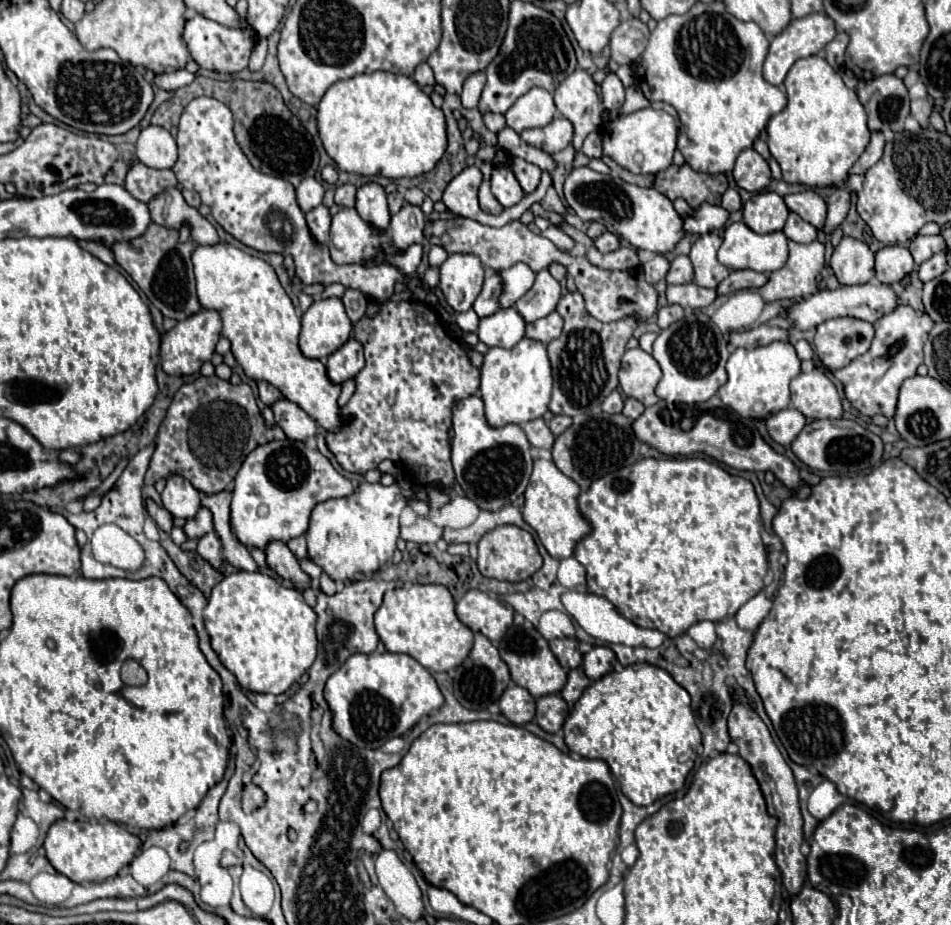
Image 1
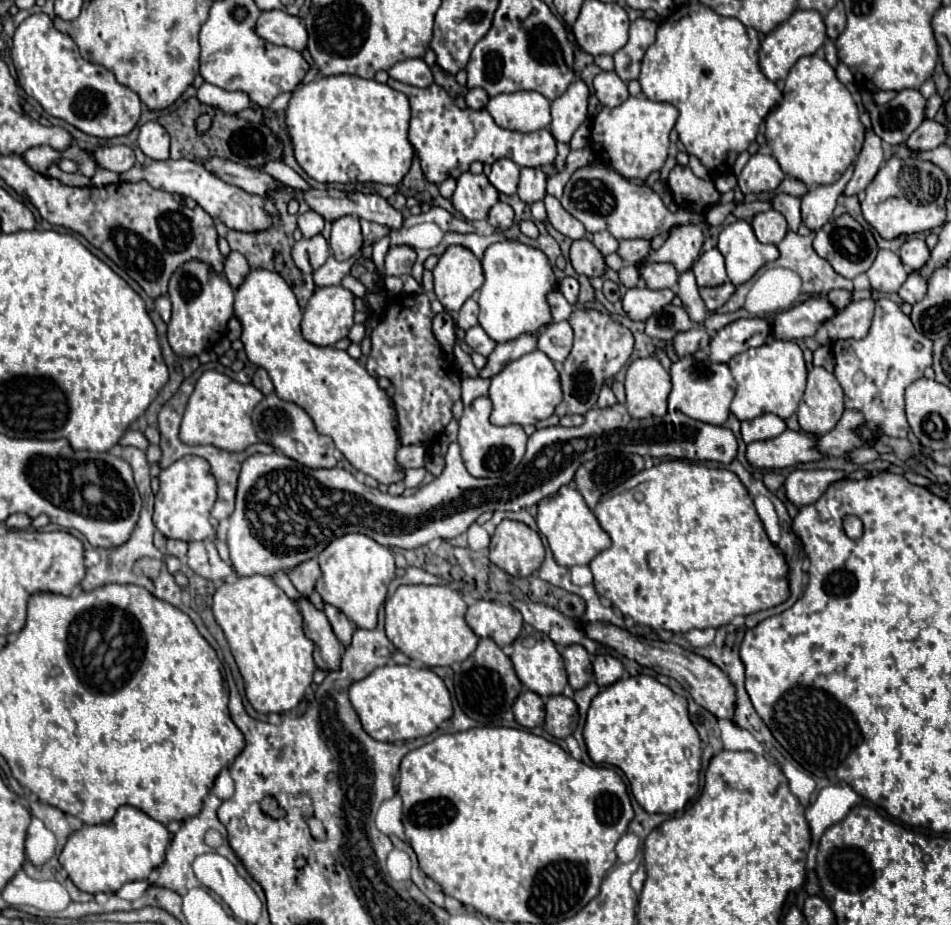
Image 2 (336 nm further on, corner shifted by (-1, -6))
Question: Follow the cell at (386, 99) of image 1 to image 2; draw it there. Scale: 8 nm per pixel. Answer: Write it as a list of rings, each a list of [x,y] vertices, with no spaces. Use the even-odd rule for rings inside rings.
[[[339,74],[339,76],[321,76],[319,80],[313,80],[309,84],[299,84],[293,94],[291,94],[291,100],[285,108],[285,126],[287,126],[287,132],[291,136],[291,144],[293,144],[293,154],[295,154],[295,160],[297,164],[307,172],[309,178],[321,182],[321,184],[347,184],[349,182],[349,176],[347,176],[347,168],[351,164],[355,164],[359,168],[359,176],[357,176],[357,182],[379,182],[379,184],[399,184],[403,180],[403,176],[407,174],[409,166],[411,166],[411,160],[413,160],[413,146],[409,144],[409,138],[407,138],[407,130],[409,130],[409,118],[411,118],[411,108],[409,108],[409,100],[403,92],[397,92],[393,88],[389,88],[387,84],[379,84],[375,80],[365,80],[365,78],[359,78],[359,76],[353,76],[353,74]]]

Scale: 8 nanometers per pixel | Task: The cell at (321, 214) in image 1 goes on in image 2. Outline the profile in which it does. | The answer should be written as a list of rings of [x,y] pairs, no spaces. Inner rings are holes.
[[[321,234],[313,238],[303,238],[293,246],[293,260],[301,272],[309,274],[315,272],[319,266],[325,264],[327,258],[329,258],[329,244]]]

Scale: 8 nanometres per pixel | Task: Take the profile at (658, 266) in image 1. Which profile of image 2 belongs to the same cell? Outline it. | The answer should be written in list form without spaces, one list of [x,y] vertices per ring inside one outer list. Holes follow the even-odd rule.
[[[647,264],[641,272],[647,288],[651,290],[661,290],[661,288],[675,288],[679,274],[675,266],[671,264]]]

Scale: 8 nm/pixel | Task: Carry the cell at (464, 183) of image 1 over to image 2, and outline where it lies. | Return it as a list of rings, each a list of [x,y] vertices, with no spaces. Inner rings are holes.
[[[463,172],[457,178],[457,188],[451,198],[455,210],[459,210],[465,220],[483,220],[487,218],[489,210],[499,200],[499,192],[491,182],[485,178],[485,174],[471,174]]]

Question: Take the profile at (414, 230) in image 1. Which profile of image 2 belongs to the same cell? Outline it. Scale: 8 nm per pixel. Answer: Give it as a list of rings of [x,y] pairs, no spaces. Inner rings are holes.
[[[393,246],[385,256],[385,276],[405,276],[411,274],[415,262],[415,250],[409,246]]]

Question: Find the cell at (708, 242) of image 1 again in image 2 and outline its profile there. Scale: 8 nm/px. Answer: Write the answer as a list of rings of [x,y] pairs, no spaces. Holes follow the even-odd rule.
[[[711,248],[699,256],[693,264],[693,274],[699,286],[719,286],[727,282],[725,274],[725,260],[717,248]]]

